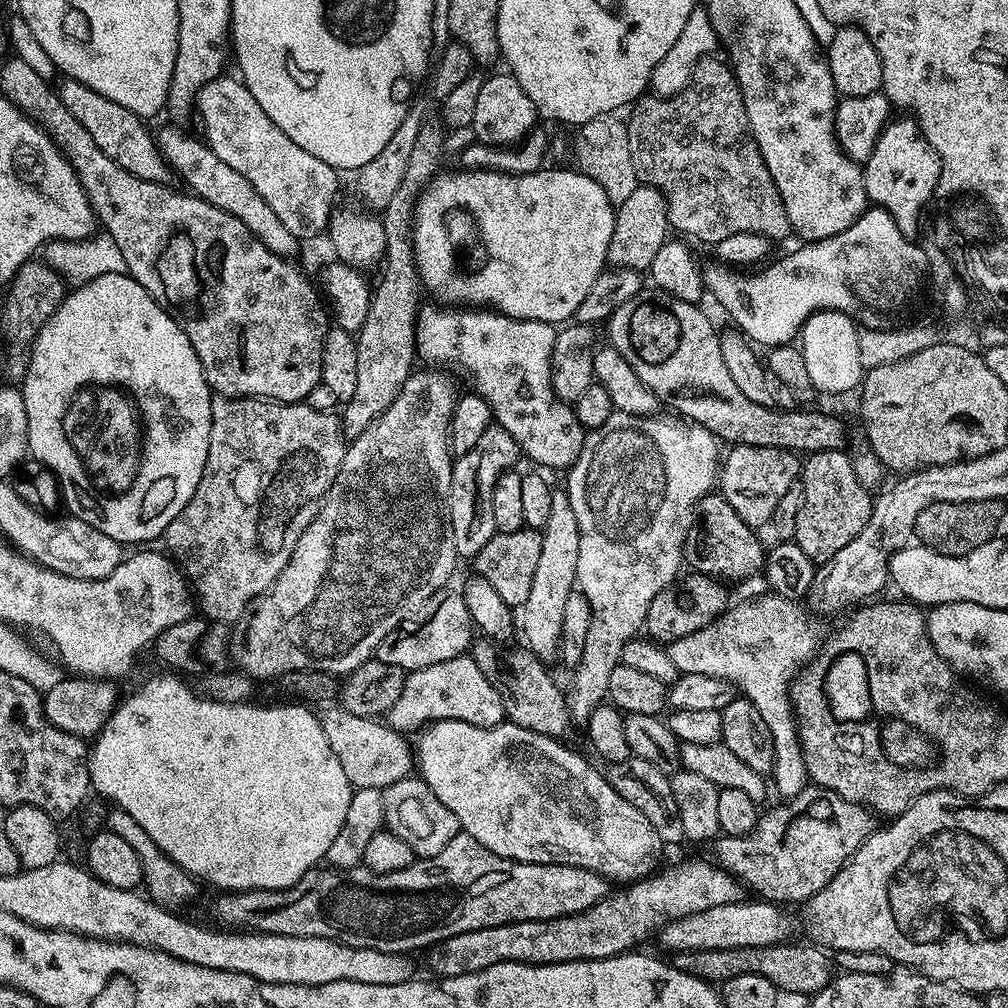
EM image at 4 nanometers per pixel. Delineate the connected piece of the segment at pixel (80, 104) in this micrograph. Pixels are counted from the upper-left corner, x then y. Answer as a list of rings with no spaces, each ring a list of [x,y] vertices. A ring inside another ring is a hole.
[[[64,78],[59,81],[58,95],[62,106],[82,122],[86,134],[94,138],[94,143],[106,158],[118,162],[122,170],[130,170],[134,178],[142,178],[146,182],[155,184],[168,184],[170,178],[170,169],[164,160],[164,155],[158,150],[155,135],[150,131],[145,121],[138,114],[126,110],[126,106],[118,106],[118,102],[110,102],[110,98],[102,98],[90,86],[78,82],[75,78]]]

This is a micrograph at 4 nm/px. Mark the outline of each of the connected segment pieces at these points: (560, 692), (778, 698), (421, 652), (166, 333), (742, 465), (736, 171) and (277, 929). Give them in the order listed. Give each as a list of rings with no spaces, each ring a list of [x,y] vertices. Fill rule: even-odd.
[[[484,640],[482,644],[475,643],[471,647],[471,655],[478,663],[479,669],[487,674],[503,698],[505,717],[509,723],[522,726],[526,730],[534,730],[538,734],[564,738],[568,727],[573,727],[574,721],[568,713],[568,698],[563,687],[556,685],[556,680],[547,672],[543,661],[537,659],[532,652],[521,650],[514,653],[508,660],[508,666],[502,665],[497,645]]]
[[[775,594],[767,595],[744,600],[741,604],[733,603],[715,622],[707,624],[705,628],[694,634],[686,634],[682,638],[671,641],[666,649],[680,674],[704,674],[728,681],[739,691],[741,688],[744,691],[741,693],[747,700],[754,702],[754,706],[758,706],[758,714],[762,714],[766,722],[766,730],[770,730],[770,738],[774,742],[774,766],[770,773],[774,792],[777,792],[780,798],[791,798],[805,788],[809,779],[804,755],[800,749],[800,729],[796,726],[796,714],[792,706],[790,689],[793,680],[796,679],[796,673],[816,655],[822,643],[822,635],[820,636],[815,622],[812,621],[813,613],[807,608],[808,613],[803,608],[805,606],[803,603]]]
[[[445,586],[430,594],[422,607],[406,617],[393,632],[386,634],[386,638],[382,638],[376,647],[375,659],[390,666],[398,666],[405,673],[422,670],[426,666],[465,655],[473,643],[472,634],[474,625],[462,592],[452,589],[452,586]]]
[[[127,272],[122,274],[102,274],[102,278],[94,278],[90,282],[73,287],[65,295],[64,300],[54,310],[54,314],[42,326],[38,338],[32,344],[26,371],[22,381],[22,391],[26,402],[26,418],[28,419],[28,451],[33,461],[49,468],[60,483],[63,503],[68,504],[67,511],[88,521],[94,530],[102,530],[109,538],[114,538],[122,546],[144,546],[147,540],[159,541],[163,537],[166,526],[182,514],[182,506],[190,502],[194,490],[198,490],[198,478],[202,478],[202,470],[206,466],[206,450],[210,450],[210,422],[212,421],[212,397],[208,387],[202,362],[198,362],[198,354],[194,354],[194,346],[190,346],[190,338],[170,318],[170,314]]]
[[[738,444],[727,449],[719,465],[718,492],[726,498],[726,502],[730,502],[730,506],[734,506],[742,522],[759,529],[760,524],[767,525],[771,521],[774,508],[792,484],[797,483],[801,472],[801,461],[784,448]]]
[[[705,58],[699,60],[696,67],[692,69],[692,76],[688,79],[688,85],[676,96],[663,97],[648,94],[636,101],[631,109],[631,112],[633,111],[632,117],[627,117],[626,123],[628,126],[628,145],[632,147],[632,161],[636,163],[637,177],[643,183],[658,189],[663,194],[664,200],[668,203],[669,225],[675,231],[677,228],[678,231],[685,232],[685,234],[680,233],[685,237],[693,236],[694,239],[701,240],[702,243],[708,244],[708,246],[714,246],[718,242],[722,242],[722,238],[730,238],[730,234],[749,232],[750,234],[764,236],[770,241],[779,242],[779,240],[784,240],[787,236],[790,236],[792,223],[790,218],[786,218],[786,206],[778,194],[778,186],[774,186],[774,178],[770,178],[770,170],[766,170],[766,162],[762,162],[762,154],[752,137],[752,131],[746,118],[746,106],[742,102],[742,94],[736,81],[735,71],[727,63],[724,65],[722,61],[716,59]]]
[[[460,831],[457,836],[450,838],[450,842],[446,842],[444,849],[438,850],[438,854],[418,858],[406,866],[406,870],[375,872],[363,866],[317,866],[302,874],[294,886],[282,890],[216,894],[208,912],[224,930],[251,930],[298,938],[330,938],[346,946],[412,954],[415,948],[427,950],[434,944],[441,944],[446,938],[454,938],[454,934],[466,934],[470,930],[578,914],[602,902],[609,891],[610,881],[594,870],[565,864],[527,864],[507,860],[486,850],[486,846],[470,838],[470,834]]]

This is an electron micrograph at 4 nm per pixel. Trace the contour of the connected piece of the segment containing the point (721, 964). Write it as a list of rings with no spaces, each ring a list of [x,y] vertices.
[[[785,942],[770,946],[738,946],[734,950],[673,952],[670,962],[678,970],[709,982],[723,982],[730,978],[738,978],[738,974],[762,974],[762,978],[769,980],[777,992],[793,992],[811,998],[832,980],[834,975],[833,957],[815,943],[792,943]]]

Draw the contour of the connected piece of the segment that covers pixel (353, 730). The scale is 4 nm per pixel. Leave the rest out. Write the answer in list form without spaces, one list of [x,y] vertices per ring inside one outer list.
[[[339,706],[325,707],[319,717],[322,730],[326,730],[326,738],[330,741],[330,750],[338,754],[338,762],[342,762],[342,770],[346,770],[346,778],[350,778],[353,789],[383,790],[413,775],[413,749],[409,741],[407,744],[404,741],[407,739],[387,723],[370,716],[355,716],[350,714],[350,710]]]

